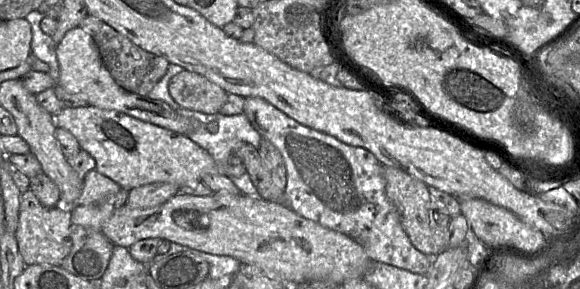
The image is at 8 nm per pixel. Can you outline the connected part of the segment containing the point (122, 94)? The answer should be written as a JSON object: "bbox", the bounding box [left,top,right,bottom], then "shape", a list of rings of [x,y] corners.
{"bbox":[56,27,200,136],"shape":[[[80,27],[71,29],[65,34],[56,46],[56,56],[60,70],[56,84],[69,93],[86,95],[91,106],[117,111],[185,136],[200,127],[198,120],[181,115],[167,103],[129,92],[120,87],[106,69],[94,39]]]}

